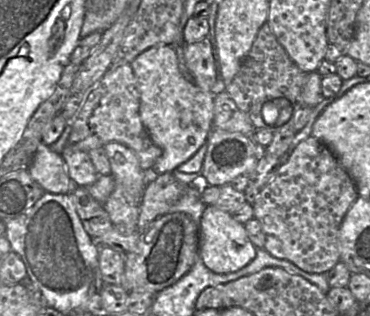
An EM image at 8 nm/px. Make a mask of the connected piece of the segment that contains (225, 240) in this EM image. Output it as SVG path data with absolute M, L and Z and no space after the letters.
M214 205L205 207L199 223L199 255L208 269L217 274L233 273L248 265L256 253L243 224Z

